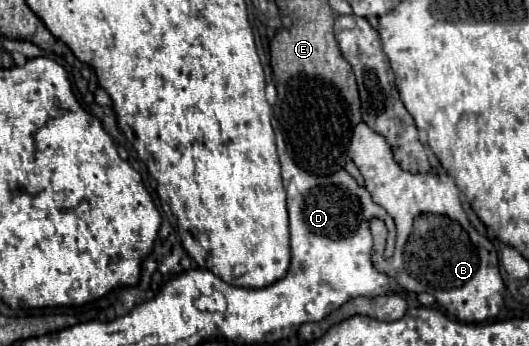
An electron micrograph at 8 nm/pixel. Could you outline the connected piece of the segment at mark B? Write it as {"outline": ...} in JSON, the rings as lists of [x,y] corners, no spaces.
{"outline":[[[363,122],[353,132],[349,156],[361,170],[375,202],[393,216],[397,226],[395,254],[383,260],[379,270],[395,278],[405,290],[433,294],[437,304],[443,304],[449,314],[457,314],[461,322],[495,318],[503,304],[503,280],[495,264],[497,256],[491,244],[469,226],[455,182],[431,174],[405,172],[393,160],[387,138]]]}

